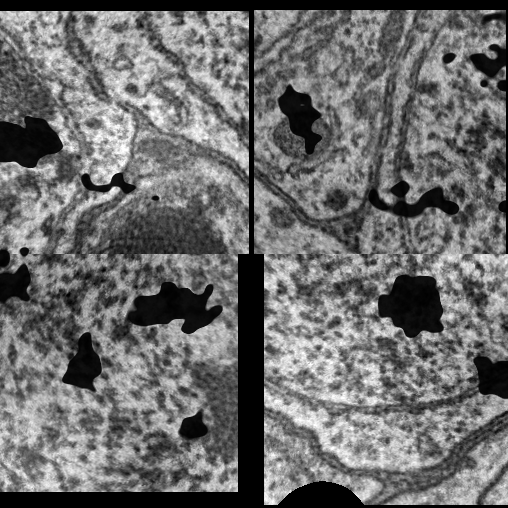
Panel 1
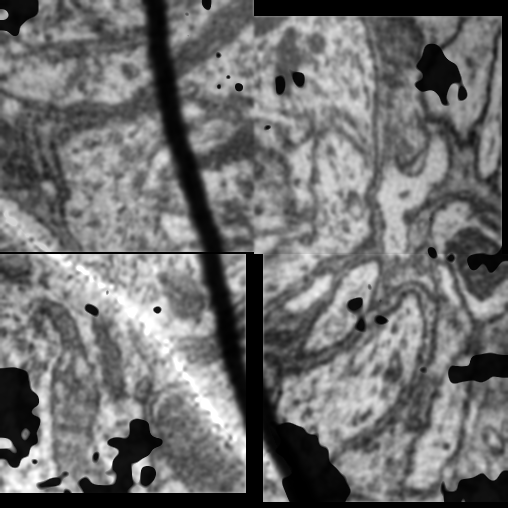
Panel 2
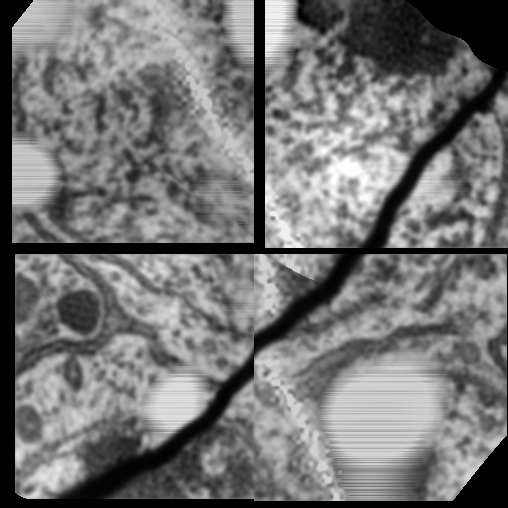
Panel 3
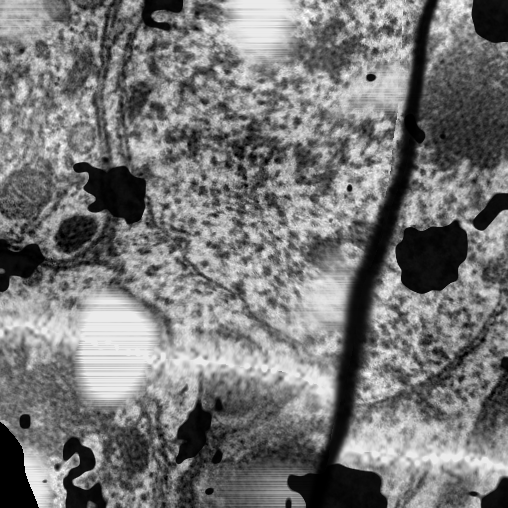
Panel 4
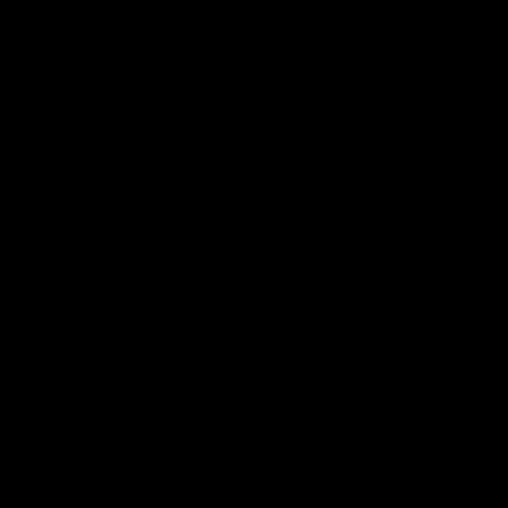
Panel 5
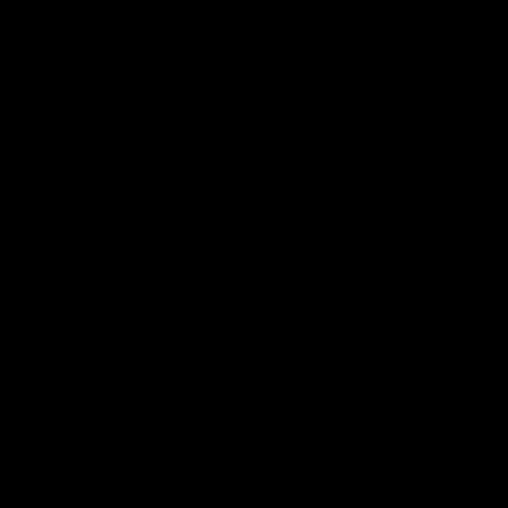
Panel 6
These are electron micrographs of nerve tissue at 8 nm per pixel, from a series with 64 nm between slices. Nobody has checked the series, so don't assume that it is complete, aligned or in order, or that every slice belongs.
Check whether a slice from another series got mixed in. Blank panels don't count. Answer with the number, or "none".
2

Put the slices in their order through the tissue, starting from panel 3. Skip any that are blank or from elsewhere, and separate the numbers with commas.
3, 4, 1

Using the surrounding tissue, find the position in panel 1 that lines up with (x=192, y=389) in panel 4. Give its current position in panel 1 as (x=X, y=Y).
(x=129, y=143)

